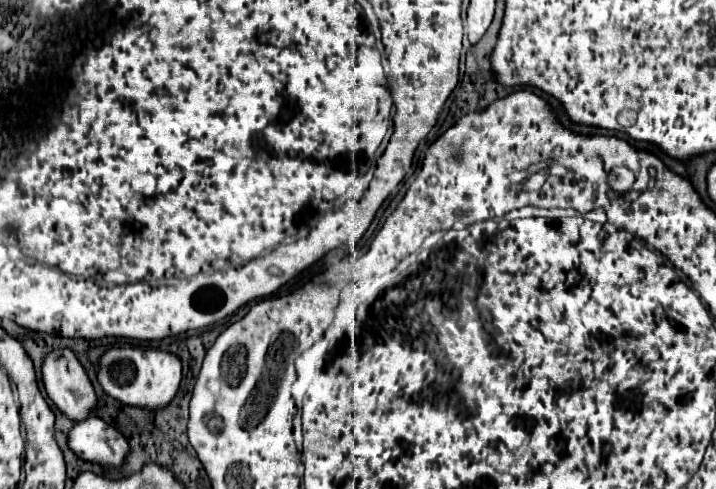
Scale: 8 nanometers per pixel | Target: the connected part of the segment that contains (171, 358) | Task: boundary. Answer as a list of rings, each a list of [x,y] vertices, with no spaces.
[[[112,348],[100,358],[98,382],[116,400],[128,406],[160,410],[172,402],[182,380],[180,358],[160,350],[140,350],[140,348]]]

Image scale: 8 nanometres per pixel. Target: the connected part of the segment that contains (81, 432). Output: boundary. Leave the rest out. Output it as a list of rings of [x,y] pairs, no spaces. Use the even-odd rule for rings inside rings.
[[[90,416],[88,420],[74,424],[68,444],[78,458],[114,470],[122,468],[130,454],[128,438],[98,416]]]

